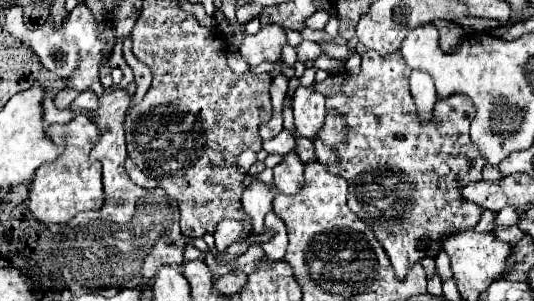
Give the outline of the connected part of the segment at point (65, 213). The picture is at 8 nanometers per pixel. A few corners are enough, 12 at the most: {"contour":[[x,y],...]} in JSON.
{"contour":[[77,115],[49,125],[65,153],[35,171],[29,211],[67,223],[105,199],[89,151],[99,127]]}

